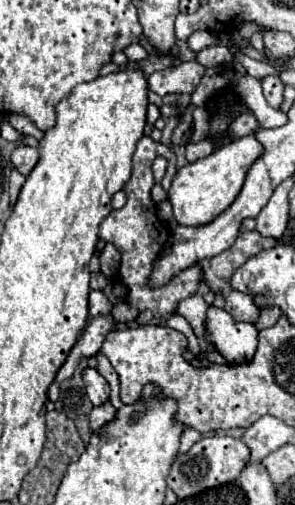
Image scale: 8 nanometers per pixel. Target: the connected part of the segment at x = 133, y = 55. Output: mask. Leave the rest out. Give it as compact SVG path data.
M138 43L128 45L128 47L124 49L124 55L126 55L130 61L140 61L140 59L146 59L148 57L147 51L142 49Z

